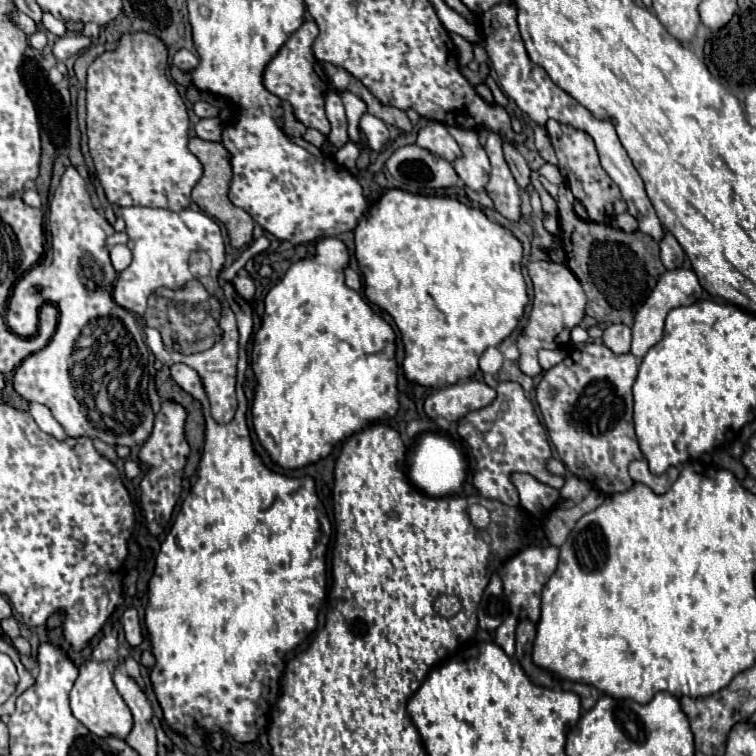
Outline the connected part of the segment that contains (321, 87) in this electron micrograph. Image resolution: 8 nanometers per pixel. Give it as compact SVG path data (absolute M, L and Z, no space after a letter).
M312 20L304 22L288 38L288 42L280 48L276 58L272 58L272 62L266 66L264 86L274 96L278 96L280 100L288 100L294 106L294 112L296 112L298 120L304 122L304 126L316 128L322 134L328 134L330 132L330 122L328 122L326 112L324 112L324 102L326 102L326 92L328 92L328 78L326 78L322 66L318 64L318 60L312 54L312 44L314 44L316 36L318 36L316 22L312 22Z

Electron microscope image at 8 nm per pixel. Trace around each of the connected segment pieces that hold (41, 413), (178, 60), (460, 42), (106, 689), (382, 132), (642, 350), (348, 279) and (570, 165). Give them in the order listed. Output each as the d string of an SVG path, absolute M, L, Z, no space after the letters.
M30 402L30 414L36 420L36 424L40 426L40 430L44 430L46 434L50 434L50 436L54 436L58 440L66 438L64 428L60 428L60 424L56 422L56 418L52 416L52 412L48 408L44 408L44 404L32 404Z
M178 50L174 54L174 66L178 66L180 70L186 70L186 72L191 72L196 68L196 64L199 63L198 57L188 50Z
M451 33L452 42L456 44L456 48L458 48L458 62L460 64L468 64L472 58L474 58L474 54L472 54L472 44L466 40L466 38L462 38L462 36L458 36L458 34Z
M88 660L80 666L80 676L70 692L70 706L72 706L72 714L78 722L82 722L92 734L106 738L106 736L116 736L116 738L126 738L128 732L132 730L132 712L126 706L126 702L122 700L122 696L118 694L114 680L112 680L112 672L106 664L96 662L96 660Z
M364 114L364 116L362 116L362 120L360 120L360 130L366 134L368 146L370 146L372 150L380 150L380 148L388 142L388 138L390 138L390 132L388 132L386 124L384 124L380 118L372 116L372 114Z
M674 268L674 270L666 270L660 278L658 278L658 284L656 288L652 290L652 294L648 296L646 304L638 310L636 318L634 318L634 326L632 326L632 348L630 352L636 356L636 358L642 358L654 344L660 342L660 336L662 336L662 330L664 330L664 320L668 316L668 312L672 308L678 308L678 306L688 306L688 304L694 304L698 302L702 296L702 286L696 278L696 274L688 268Z
M349 267L344 271L344 273L345 273L345 282L348 287L356 291L360 291L363 288L363 282L361 282L362 277L357 271Z
M548 120L546 130L548 130L548 136L550 136L552 148L558 156L560 174L562 174L564 182L568 184L568 188L572 190L574 198L586 206L590 220L606 222L614 214L624 212L626 204L622 202L622 194L620 194L618 186L610 180L610 176L602 170L602 166L598 162L598 152L596 152L594 140L584 130L576 130L572 126L560 124L556 120Z

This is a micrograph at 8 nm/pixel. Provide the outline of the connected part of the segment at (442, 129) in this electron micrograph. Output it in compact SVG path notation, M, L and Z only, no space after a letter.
M430 122L424 128L420 128L416 144L420 148L426 148L426 150L446 158L448 162L452 162L454 158L460 156L460 146L448 134L448 130L446 130L446 126L442 122Z

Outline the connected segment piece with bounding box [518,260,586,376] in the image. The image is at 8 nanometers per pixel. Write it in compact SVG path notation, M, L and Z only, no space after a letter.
M552 260L548 262L530 262L528 274L534 282L534 304L528 318L528 326L518 338L520 348L520 360L518 366L528 376L542 374L540 362L538 362L538 350L540 348L564 348L570 342L570 330L580 324L584 318L584 306L586 306L586 294L578 282L578 278L564 266L556 264Z

